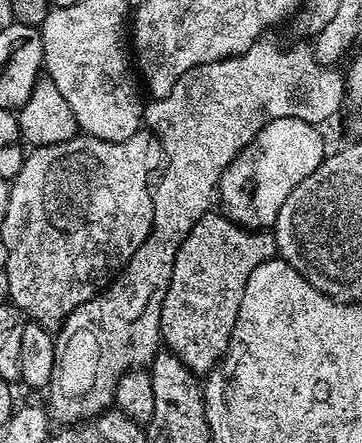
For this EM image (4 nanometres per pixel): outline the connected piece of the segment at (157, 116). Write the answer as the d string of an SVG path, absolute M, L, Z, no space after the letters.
M264 37L240 55L189 69L189 73L182 75L165 97L152 98L144 106L146 130L157 139L159 135L167 150L163 176L160 177L159 184L154 184L151 193L151 232L122 271L99 294L85 301L85 305L73 309L62 327L58 328L55 335L53 377L51 384L45 388L45 410L52 424L74 425L103 414L115 402L117 381L121 381L125 373L146 368L154 359L155 352L161 347L161 305L173 277L173 261L177 257L177 249L181 241L189 237L189 229L193 229L193 225L197 225L197 221L201 221L201 217L205 217L216 206L219 182L225 169L255 140L255 135L266 125L268 119L297 117L306 123L323 125L326 119L333 118L338 113L339 106L342 108L345 103L345 75L342 70L335 70L339 69L320 63L310 46L282 47L281 44L274 43L271 37Z

